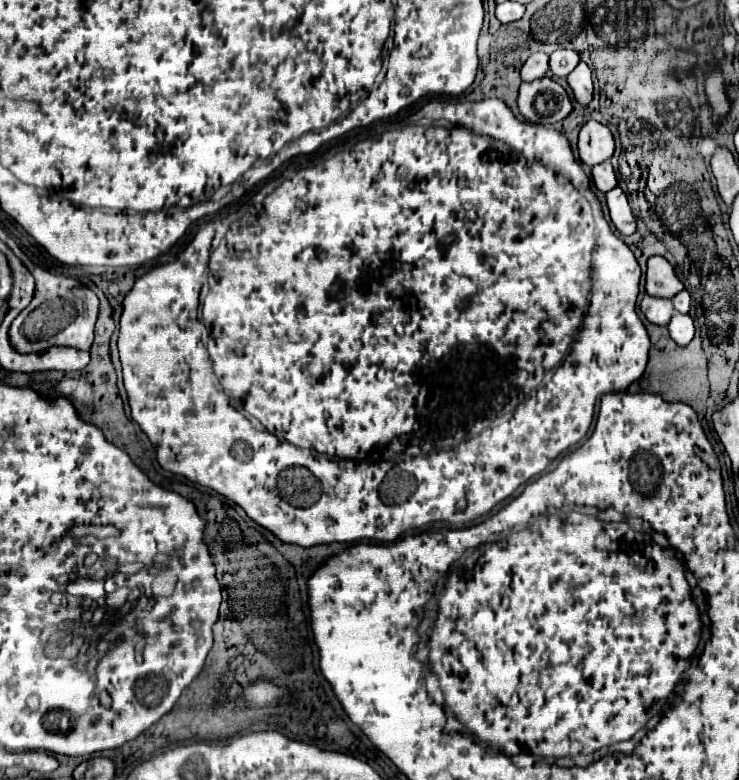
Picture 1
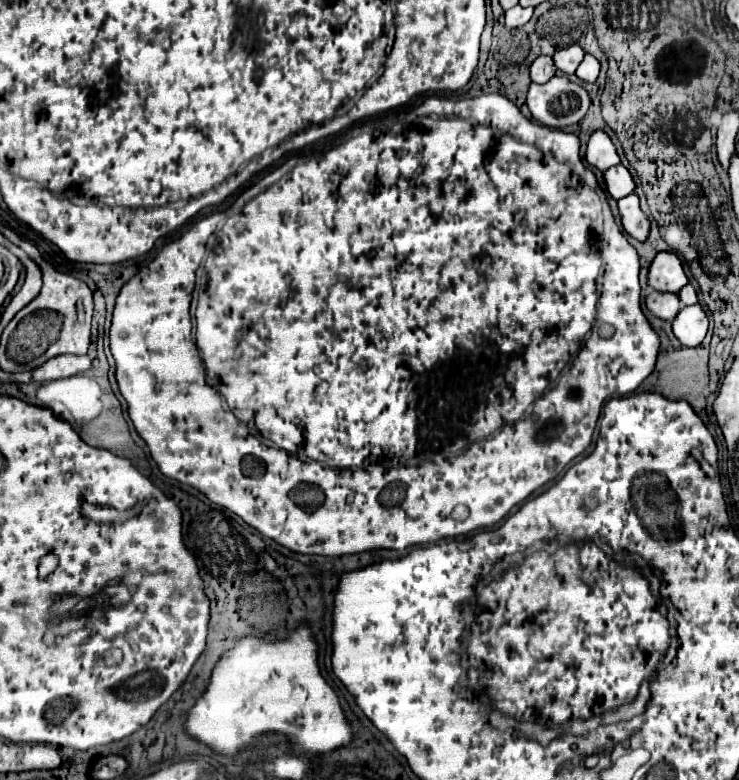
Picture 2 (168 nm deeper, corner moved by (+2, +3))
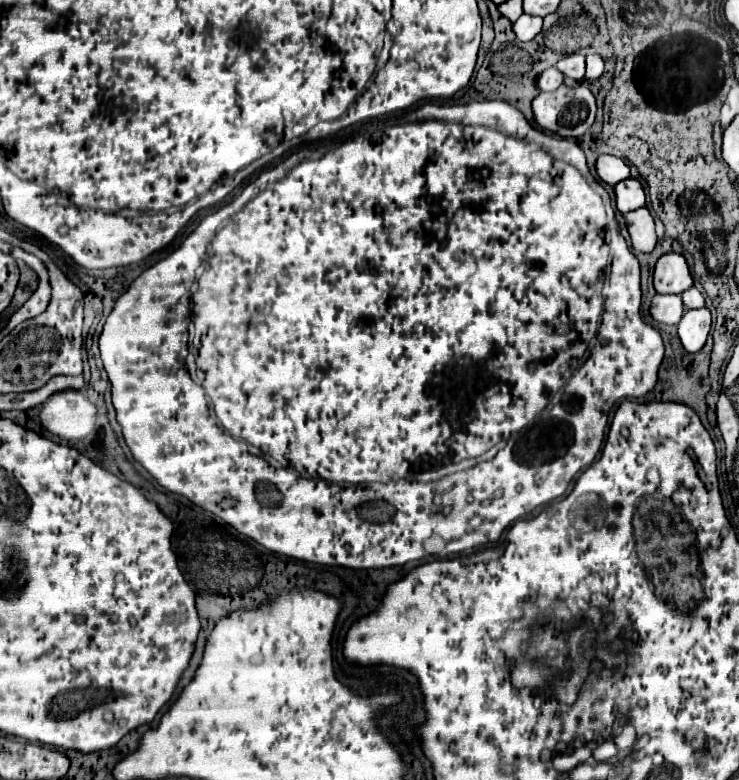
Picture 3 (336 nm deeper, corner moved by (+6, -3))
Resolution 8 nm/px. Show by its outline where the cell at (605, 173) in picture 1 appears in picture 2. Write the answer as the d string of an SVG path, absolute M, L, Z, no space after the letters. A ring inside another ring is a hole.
M622 164L604 170L604 182L606 182L608 194L610 194L614 200L624 198L624 196L628 196L628 194L634 190L632 176L630 176L630 172L628 172Z

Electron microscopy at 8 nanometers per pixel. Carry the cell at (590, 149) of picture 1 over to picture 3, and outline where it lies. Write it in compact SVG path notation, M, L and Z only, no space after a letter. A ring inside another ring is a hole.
M604 154L604 156L598 158L596 170L598 170L598 176L600 176L606 184L610 184L610 186L614 186L616 182L622 182L624 178L630 176L628 164L626 164L622 158L608 156L608 154Z

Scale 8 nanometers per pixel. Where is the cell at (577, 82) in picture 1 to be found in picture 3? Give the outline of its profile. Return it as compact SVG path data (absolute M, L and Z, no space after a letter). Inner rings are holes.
M590 54L586 56L586 78L594 80L600 78L604 72L604 60L598 54Z

